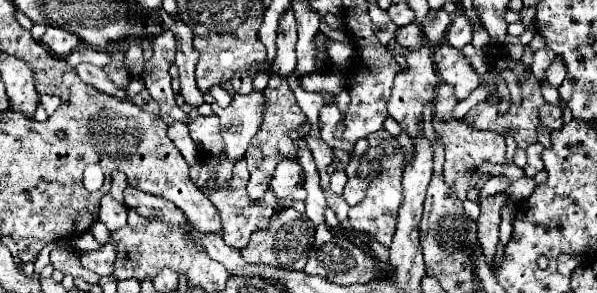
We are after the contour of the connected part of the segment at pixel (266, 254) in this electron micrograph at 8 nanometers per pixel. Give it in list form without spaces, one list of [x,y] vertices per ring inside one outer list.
[[[284,208],[270,218],[266,230],[258,230],[250,236],[248,246],[240,250],[240,254],[248,264],[270,264],[284,270],[302,270],[309,257],[307,254],[313,248],[315,230],[316,227],[304,218],[304,214],[298,214],[294,208]]]

